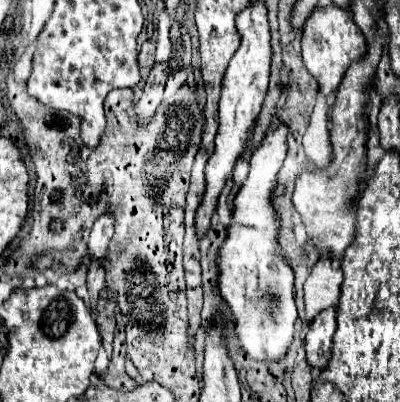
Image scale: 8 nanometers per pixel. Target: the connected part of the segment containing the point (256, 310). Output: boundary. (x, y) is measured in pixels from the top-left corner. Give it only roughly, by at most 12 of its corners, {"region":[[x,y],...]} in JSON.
{"region":[[287,128],[251,156],[219,254],[243,350],[293,342],[293,270],[271,204]]}

